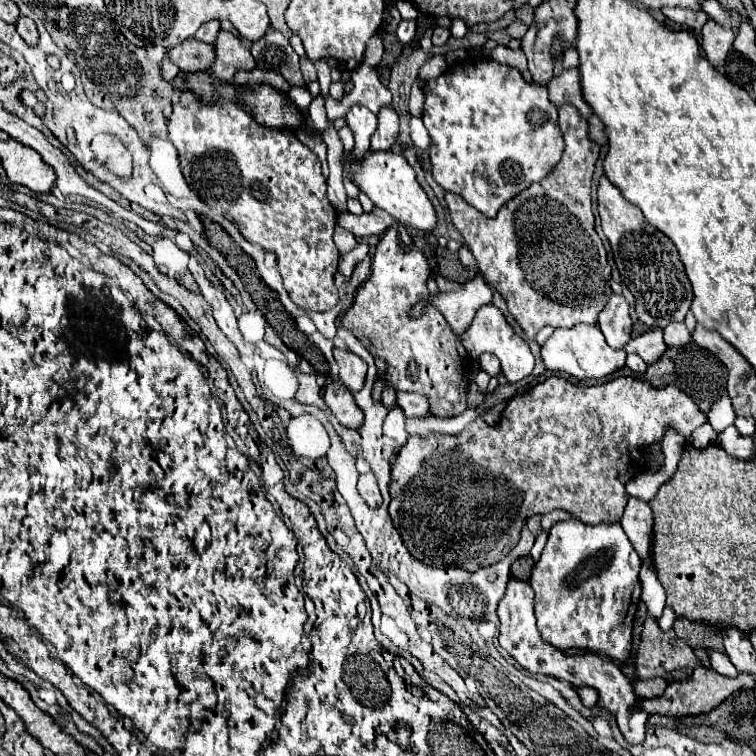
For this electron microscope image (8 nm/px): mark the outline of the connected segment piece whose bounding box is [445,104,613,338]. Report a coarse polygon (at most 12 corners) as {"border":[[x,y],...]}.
{"border":[[559,108],[561,162],[495,218],[451,222],[527,338],[597,324],[601,146]]}

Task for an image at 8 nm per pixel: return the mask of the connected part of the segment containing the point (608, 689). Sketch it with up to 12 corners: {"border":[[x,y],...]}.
{"border":[[511,578],[499,600],[499,644],[527,670],[597,690],[629,744],[647,712],[631,714],[633,684],[611,658],[547,644],[533,588]]}

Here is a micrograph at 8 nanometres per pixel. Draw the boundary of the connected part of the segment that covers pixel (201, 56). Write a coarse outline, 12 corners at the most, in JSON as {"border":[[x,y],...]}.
{"border":[[193,38],[167,54],[183,72],[215,62],[215,46]]}

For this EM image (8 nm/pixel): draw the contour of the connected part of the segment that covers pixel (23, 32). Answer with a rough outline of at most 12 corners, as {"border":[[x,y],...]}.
{"border":[[25,16],[17,20],[19,36],[27,44],[37,44],[35,22]]}

